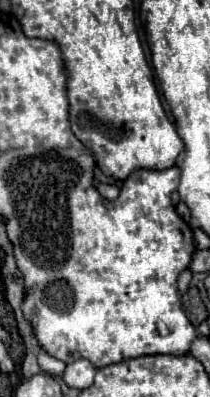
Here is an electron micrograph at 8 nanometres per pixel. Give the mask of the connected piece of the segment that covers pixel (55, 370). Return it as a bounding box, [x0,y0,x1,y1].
[38,349,66,377]

